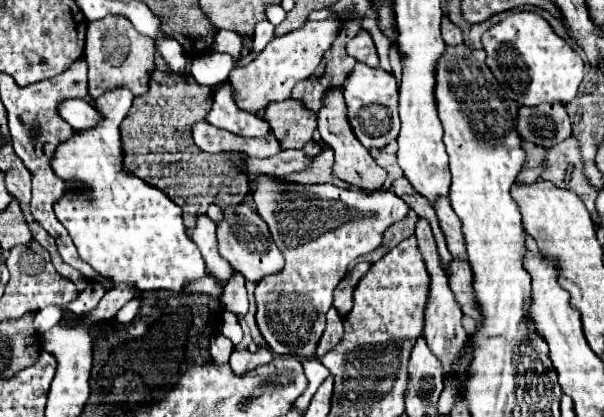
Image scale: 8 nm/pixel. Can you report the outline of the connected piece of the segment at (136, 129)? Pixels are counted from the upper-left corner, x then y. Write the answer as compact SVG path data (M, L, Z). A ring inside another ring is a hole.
M155 71L149 81L149 91L141 97L135 97L131 111L127 113L125 121L121 123L121 147L123 147L123 165L129 169L129 173L141 177L145 183L161 189L173 203L177 203L183 209L183 219L187 229L193 229L193 221L197 221L197 213L205 213L211 203L225 207L225 205L237 205L243 201L243 197L249 191L247 175L241 171L243 165L243 153L219 153L211 155L193 145L191 137L191 125L195 121L203 121L205 115L211 109L209 99L209 87L199 85L197 81L187 79L185 75L167 75L161 71Z

